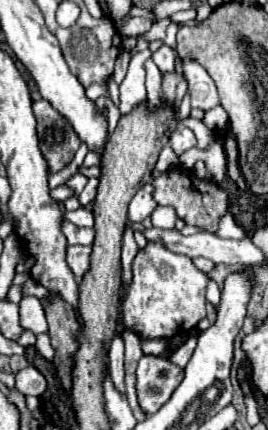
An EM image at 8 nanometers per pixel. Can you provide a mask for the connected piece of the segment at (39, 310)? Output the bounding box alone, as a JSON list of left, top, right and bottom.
[19,296,48,334]

